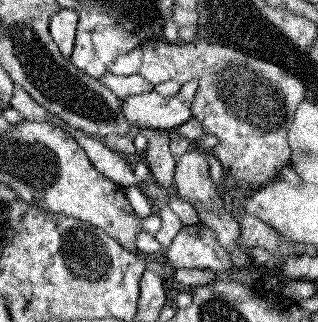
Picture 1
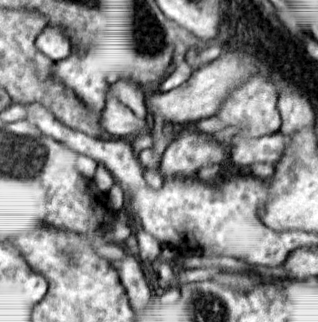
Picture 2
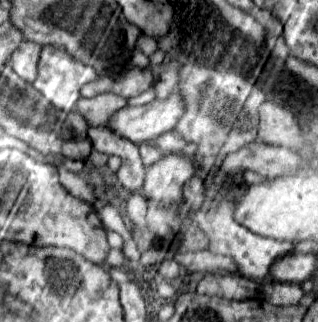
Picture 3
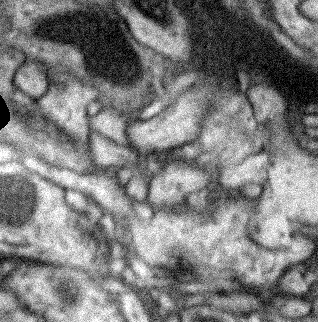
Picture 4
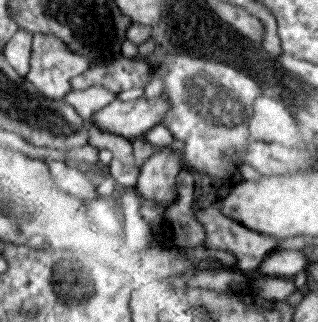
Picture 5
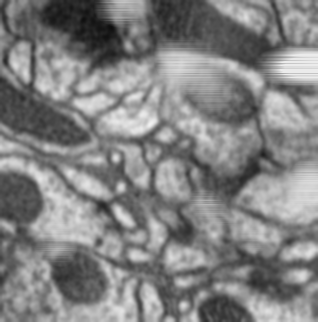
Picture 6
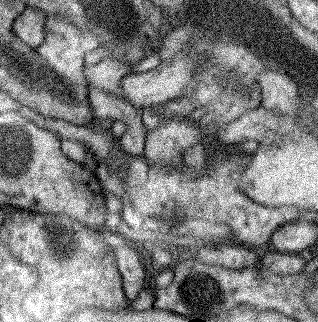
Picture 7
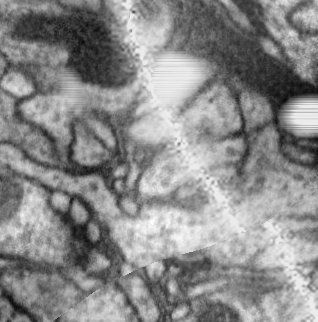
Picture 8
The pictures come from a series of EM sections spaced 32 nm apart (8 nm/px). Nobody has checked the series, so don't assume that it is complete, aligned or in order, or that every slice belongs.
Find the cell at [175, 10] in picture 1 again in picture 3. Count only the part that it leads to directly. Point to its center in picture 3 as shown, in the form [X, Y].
[148, 44]

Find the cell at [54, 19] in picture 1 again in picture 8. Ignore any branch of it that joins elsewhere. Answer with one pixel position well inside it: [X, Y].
[16, 83]

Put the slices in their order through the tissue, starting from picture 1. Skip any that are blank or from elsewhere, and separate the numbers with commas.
1, 6, 5, 3, 7, 4, 2, 8

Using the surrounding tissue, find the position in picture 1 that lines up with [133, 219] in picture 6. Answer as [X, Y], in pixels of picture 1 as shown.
[148, 206]

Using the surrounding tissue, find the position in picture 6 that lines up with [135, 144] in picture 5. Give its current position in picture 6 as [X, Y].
[145, 144]

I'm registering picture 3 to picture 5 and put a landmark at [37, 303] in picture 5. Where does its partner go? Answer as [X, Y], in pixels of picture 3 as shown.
[30, 296]

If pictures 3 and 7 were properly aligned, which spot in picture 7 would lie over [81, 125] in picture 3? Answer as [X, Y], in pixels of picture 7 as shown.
[84, 91]

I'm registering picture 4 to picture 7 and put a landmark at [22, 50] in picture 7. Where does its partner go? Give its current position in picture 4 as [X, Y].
[24, 100]

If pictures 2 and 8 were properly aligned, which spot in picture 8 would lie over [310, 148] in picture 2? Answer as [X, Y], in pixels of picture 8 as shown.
[274, 146]

